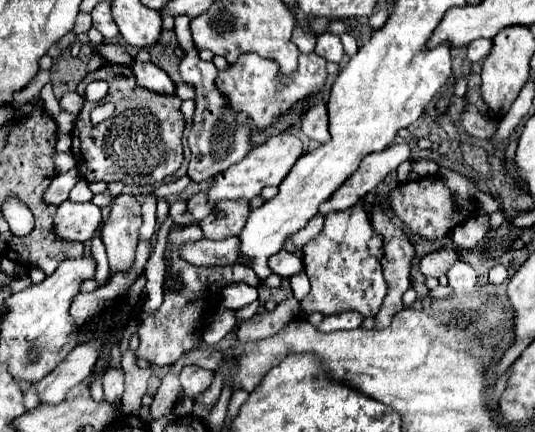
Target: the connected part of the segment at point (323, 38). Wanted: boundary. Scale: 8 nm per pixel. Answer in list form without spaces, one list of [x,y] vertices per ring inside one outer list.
[[[325,32],[325,34],[317,36],[315,54],[323,56],[329,62],[341,62],[341,58],[343,58],[343,44],[341,44],[339,36],[335,36],[331,32]]]

